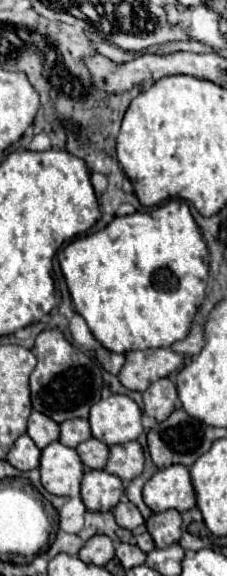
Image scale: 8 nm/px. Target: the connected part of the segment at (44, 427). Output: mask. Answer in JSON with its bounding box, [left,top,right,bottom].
[27,411,59,449]

